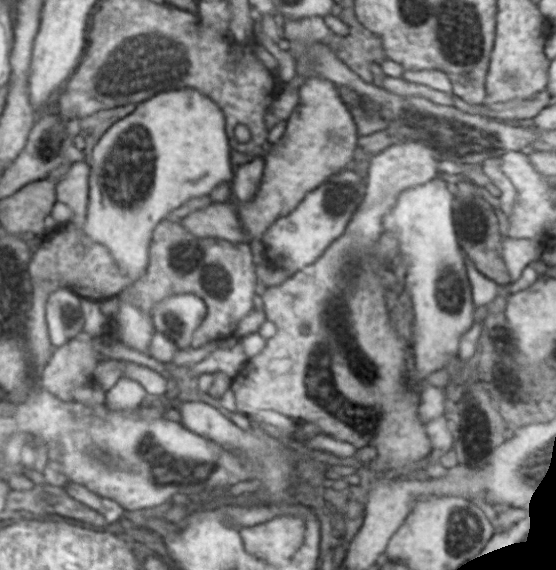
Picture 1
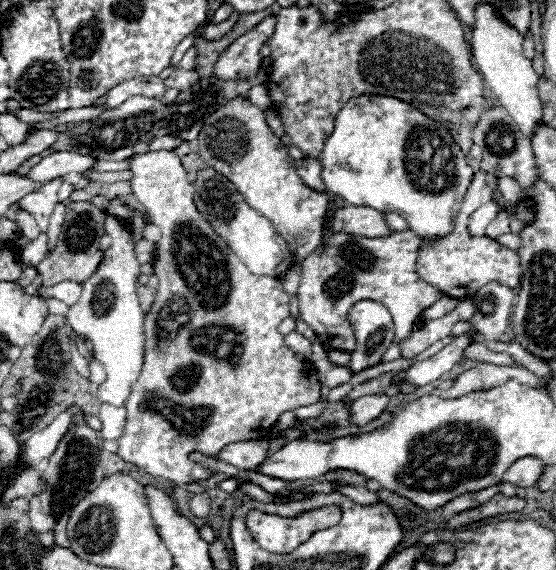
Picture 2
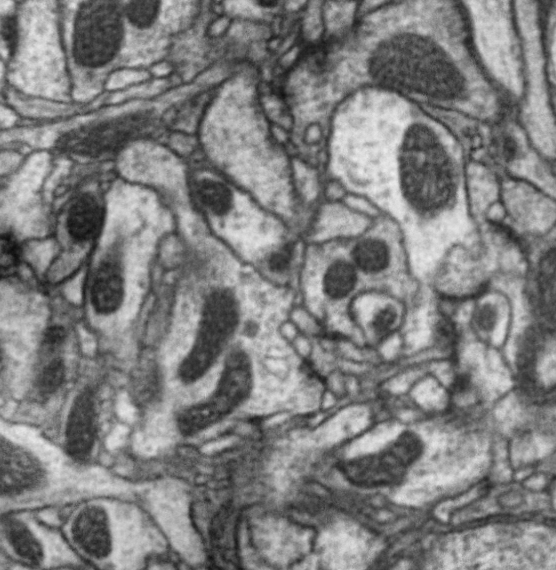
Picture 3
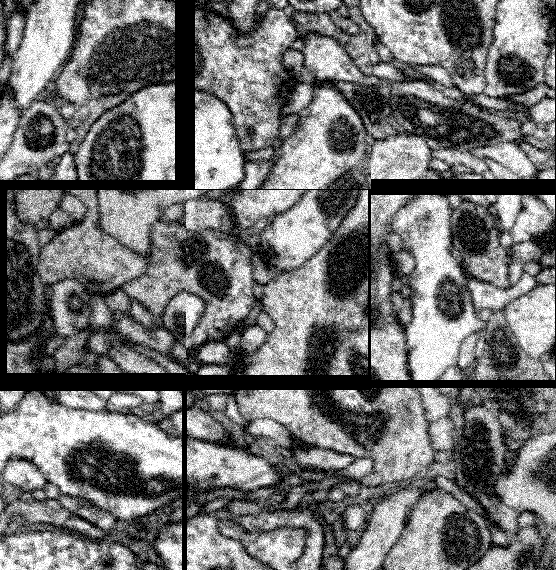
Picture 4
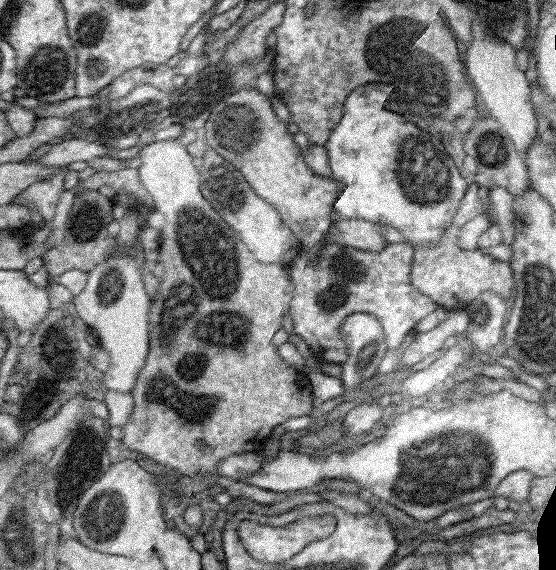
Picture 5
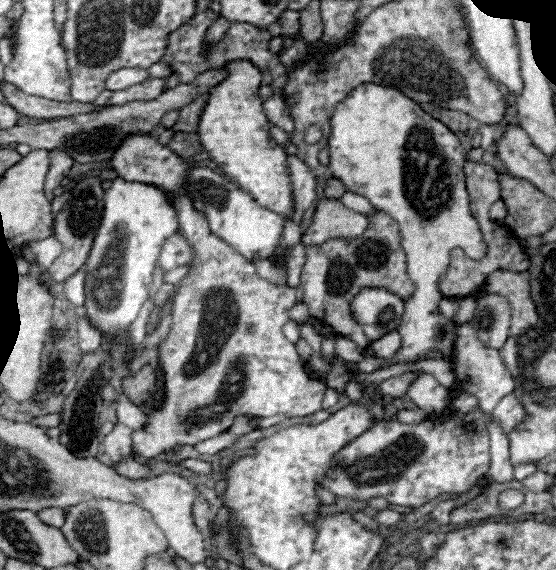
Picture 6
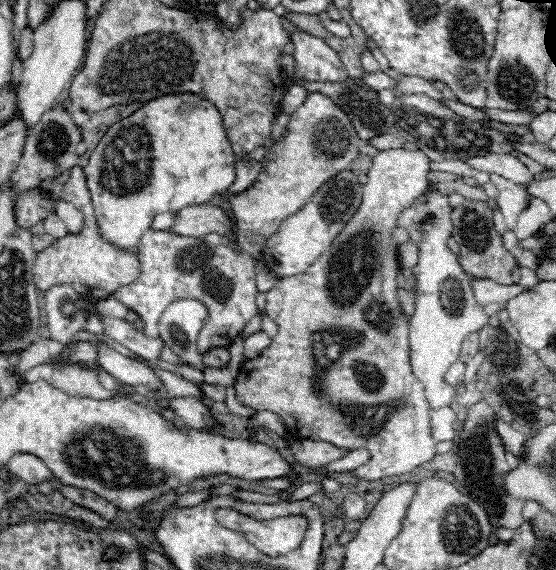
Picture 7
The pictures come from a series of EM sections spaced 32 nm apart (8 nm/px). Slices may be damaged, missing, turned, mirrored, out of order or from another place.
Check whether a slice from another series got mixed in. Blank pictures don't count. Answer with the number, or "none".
none

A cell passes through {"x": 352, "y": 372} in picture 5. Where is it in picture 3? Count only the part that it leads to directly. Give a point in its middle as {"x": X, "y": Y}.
{"x": 378, "y": 315}

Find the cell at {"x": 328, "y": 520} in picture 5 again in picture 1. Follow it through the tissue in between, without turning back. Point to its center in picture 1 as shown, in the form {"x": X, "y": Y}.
{"x": 281, "y": 539}

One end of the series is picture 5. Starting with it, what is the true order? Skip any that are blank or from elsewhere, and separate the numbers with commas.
5, 2, 7, 4, 1, 3, 6

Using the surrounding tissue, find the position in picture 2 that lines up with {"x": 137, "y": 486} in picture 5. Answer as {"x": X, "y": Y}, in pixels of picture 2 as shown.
{"x": 130, "y": 498}

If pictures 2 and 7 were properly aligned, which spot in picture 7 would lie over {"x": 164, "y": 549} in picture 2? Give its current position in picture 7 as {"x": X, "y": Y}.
{"x": 391, "y": 549}

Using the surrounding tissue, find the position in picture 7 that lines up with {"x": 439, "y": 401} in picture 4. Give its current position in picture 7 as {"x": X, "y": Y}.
{"x": 439, "y": 393}

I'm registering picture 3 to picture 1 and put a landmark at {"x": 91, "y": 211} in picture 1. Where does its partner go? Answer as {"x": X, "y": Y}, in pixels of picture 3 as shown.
{"x": 464, "y": 211}

